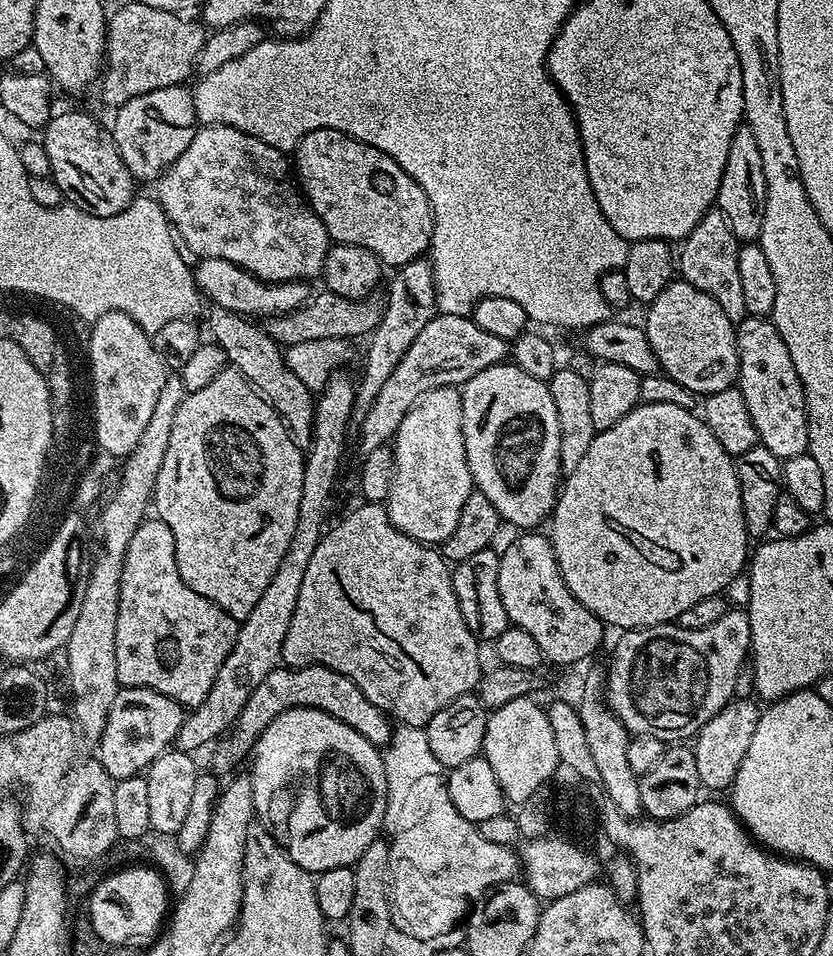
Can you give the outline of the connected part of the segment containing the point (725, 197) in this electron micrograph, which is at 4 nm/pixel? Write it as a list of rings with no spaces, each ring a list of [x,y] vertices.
[[[746,126],[737,128],[730,142],[730,154],[726,154],[726,170],[722,170],[722,182],[718,186],[715,207],[726,214],[726,222],[730,222],[730,230],[734,230],[737,240],[759,241],[762,214],[766,214],[766,174],[762,174],[758,142],[754,142],[754,134]]]

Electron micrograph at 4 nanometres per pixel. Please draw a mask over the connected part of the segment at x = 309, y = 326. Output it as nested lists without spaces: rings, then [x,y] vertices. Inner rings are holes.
[[[321,290],[320,293],[313,295],[307,299],[299,308],[291,312],[284,312],[280,315],[271,315],[266,320],[266,330],[270,334],[270,338],[274,338],[277,344],[287,346],[297,344],[298,342],[314,342],[317,338],[334,338],[335,340],[351,341],[352,336],[361,336],[367,338],[372,335],[372,331],[378,326],[380,321],[380,313],[382,311],[381,301],[376,298],[366,300],[351,300],[350,298],[342,298],[338,294],[327,290]]]

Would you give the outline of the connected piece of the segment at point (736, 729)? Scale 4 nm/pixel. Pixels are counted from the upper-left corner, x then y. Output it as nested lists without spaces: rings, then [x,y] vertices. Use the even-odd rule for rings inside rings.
[[[733,700],[727,704],[718,715],[710,718],[710,721],[703,724],[694,737],[692,749],[695,754],[695,761],[698,767],[698,776],[701,785],[705,789],[724,790],[729,789],[737,770],[742,764],[742,758],[750,748],[751,739],[757,729],[757,722],[760,720],[761,709],[748,701]]]

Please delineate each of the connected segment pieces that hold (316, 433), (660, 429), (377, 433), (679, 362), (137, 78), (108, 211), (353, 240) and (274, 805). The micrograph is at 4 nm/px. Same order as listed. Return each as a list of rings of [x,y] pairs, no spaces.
[[[339,376],[325,384],[324,391],[319,393],[316,400],[312,440],[304,452],[298,526],[294,526],[290,550],[286,550],[286,558],[282,558],[274,578],[270,578],[270,586],[266,586],[266,591],[262,598],[258,598],[254,610],[250,610],[248,617],[240,624],[234,646],[230,654],[226,654],[226,662],[222,662],[222,670],[218,670],[214,686],[210,686],[208,699],[185,715],[174,741],[177,752],[199,753],[199,748],[204,748],[211,740],[218,739],[228,727],[231,729],[239,721],[246,702],[250,702],[250,694],[258,690],[262,678],[266,678],[266,674],[273,672],[281,663],[282,642],[286,642],[286,630],[290,630],[290,618],[294,618],[294,606],[298,602],[298,590],[302,586],[306,566],[310,566],[310,554],[314,554],[329,523],[328,507],[332,504],[332,491],[335,490],[336,479],[340,476],[340,459],[344,456],[348,424],[353,423],[352,407],[356,401],[356,389],[353,382]]]
[[[640,404],[633,412],[626,414],[622,422],[610,426],[610,430],[596,433],[594,442],[590,442],[590,450],[586,450],[582,462],[578,462],[578,467],[567,473],[559,489],[556,506],[550,517],[551,524],[550,539],[566,586],[570,586],[574,598],[578,598],[578,602],[582,602],[586,610],[590,610],[598,619],[604,621],[605,625],[612,627],[613,624],[614,627],[620,628],[619,630],[649,628],[655,624],[679,621],[682,610],[690,610],[690,606],[706,598],[721,595],[727,584],[745,571],[750,560],[750,537],[742,514],[742,494],[738,486],[734,457],[722,450],[718,438],[710,434],[703,419],[695,411],[687,412],[669,404]]]
[[[439,313],[433,320],[426,322],[426,327],[419,332],[418,338],[414,338],[414,343],[410,346],[410,350],[406,350],[402,362],[398,362],[394,374],[390,374],[390,378],[386,378],[385,385],[378,392],[378,398],[374,400],[374,406],[370,406],[366,418],[359,423],[359,455],[363,457],[370,454],[370,450],[378,450],[378,446],[388,444],[395,437],[398,426],[402,426],[402,418],[406,418],[406,414],[415,406],[416,401],[422,399],[430,390],[463,386],[470,378],[474,378],[474,374],[478,374],[482,370],[490,370],[490,366],[495,364],[505,363],[509,356],[509,341],[498,338],[487,330],[482,330],[472,321],[471,315]]]
[[[674,278],[654,298],[652,304],[647,305],[648,317],[642,320],[642,327],[646,338],[650,342],[650,350],[660,363],[660,372],[674,378],[678,386],[686,386],[697,397],[703,398],[714,394],[718,390],[726,390],[737,383],[740,374],[740,359],[736,345],[736,324],[722,311],[722,306],[710,298],[710,294],[702,294],[698,286],[690,286],[683,278]]]
[[[142,2],[136,4],[124,4],[116,13],[107,17],[108,21],[108,39],[104,41],[104,66],[102,75],[98,81],[98,89],[100,88],[100,96],[106,103],[112,104],[111,106],[119,106],[130,102],[130,98],[138,98],[138,94],[150,94],[150,90],[162,90],[162,86],[174,86],[175,84],[184,84],[187,81],[187,76],[193,74],[194,69],[197,67],[197,60],[200,51],[203,49],[206,39],[206,28],[203,23],[188,20],[192,18],[185,18],[183,15],[167,12],[166,10],[158,10],[154,6],[146,6]]]
[[[57,111],[43,129],[42,143],[46,146],[46,154],[50,158],[51,178],[58,190],[62,190],[67,203],[95,216],[116,216],[132,205],[138,192],[137,181],[132,179],[130,170],[126,170],[126,162],[122,162],[122,154],[118,154],[118,146],[111,131],[107,127],[100,128],[94,117],[87,116],[84,112]]]
[[[319,128],[300,139],[294,172],[308,205],[322,218],[335,243],[366,246],[384,266],[409,264],[431,249],[430,202],[422,186],[382,150],[345,132]]]
[[[317,708],[286,710],[256,739],[251,760],[250,775],[259,823],[271,832],[302,870],[319,874],[355,865],[362,850],[381,835],[384,811],[390,807],[384,757],[377,745],[350,730],[350,726],[338,718]]]

